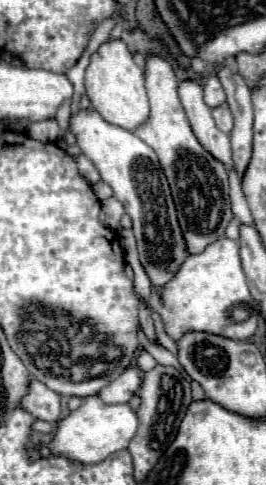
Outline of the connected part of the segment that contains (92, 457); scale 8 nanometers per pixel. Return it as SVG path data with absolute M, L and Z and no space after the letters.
M90 396L82 402L78 410L72 410L56 424L56 434L50 444L42 444L36 450L40 450L42 458L66 456L82 464L96 464L102 462L106 456L124 450L136 430L138 416L128 404L104 404L102 400L98 400L98 396Z

